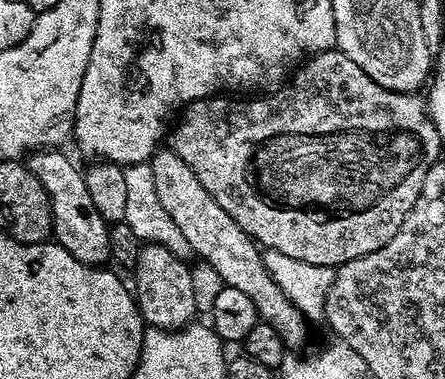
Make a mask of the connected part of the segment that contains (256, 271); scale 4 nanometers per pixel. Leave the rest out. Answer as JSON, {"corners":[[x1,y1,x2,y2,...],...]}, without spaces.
{"corners":[[156,149,149,163,158,199,170,219,177,224,181,235,189,240,192,255,212,265,224,286,232,286,245,292,245,296,253,300,253,308,257,308,259,321,269,324,269,328,274,328,288,351,302,351,299,349,307,342,309,323,297,308,297,304,293,304,293,300,289,300,289,296,281,292,277,280,269,276,263,260,264,251,259,243,240,228,237,220,233,220,233,216,229,216,229,212,225,212,225,208,221,208,221,204,217,204,217,200,213,200,209,192,205,192,205,184,197,180,193,168,189,168,189,164,185,164,185,160,181,160,181,156,177,156,174,150]]}

